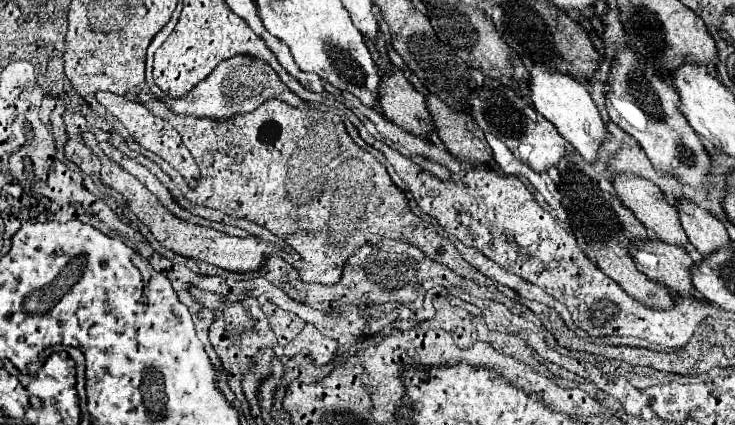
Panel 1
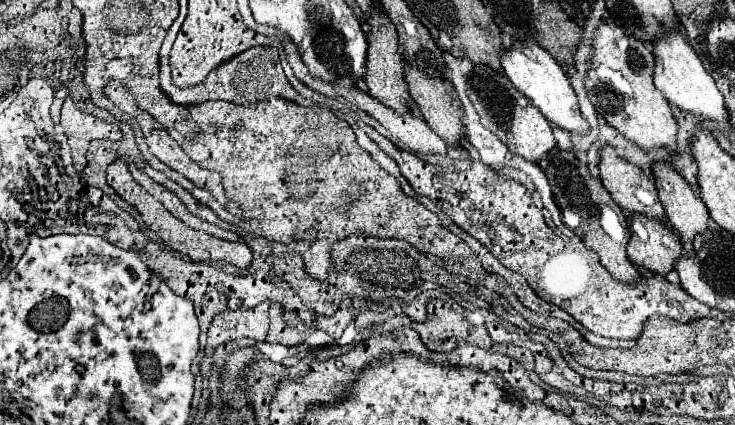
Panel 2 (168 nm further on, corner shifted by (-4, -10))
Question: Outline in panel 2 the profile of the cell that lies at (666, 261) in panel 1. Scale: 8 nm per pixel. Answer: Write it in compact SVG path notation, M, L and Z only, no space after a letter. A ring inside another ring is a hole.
M642 214L630 216L628 228L628 258L634 266L660 276L676 268L676 260L682 256L682 242L672 228Z

